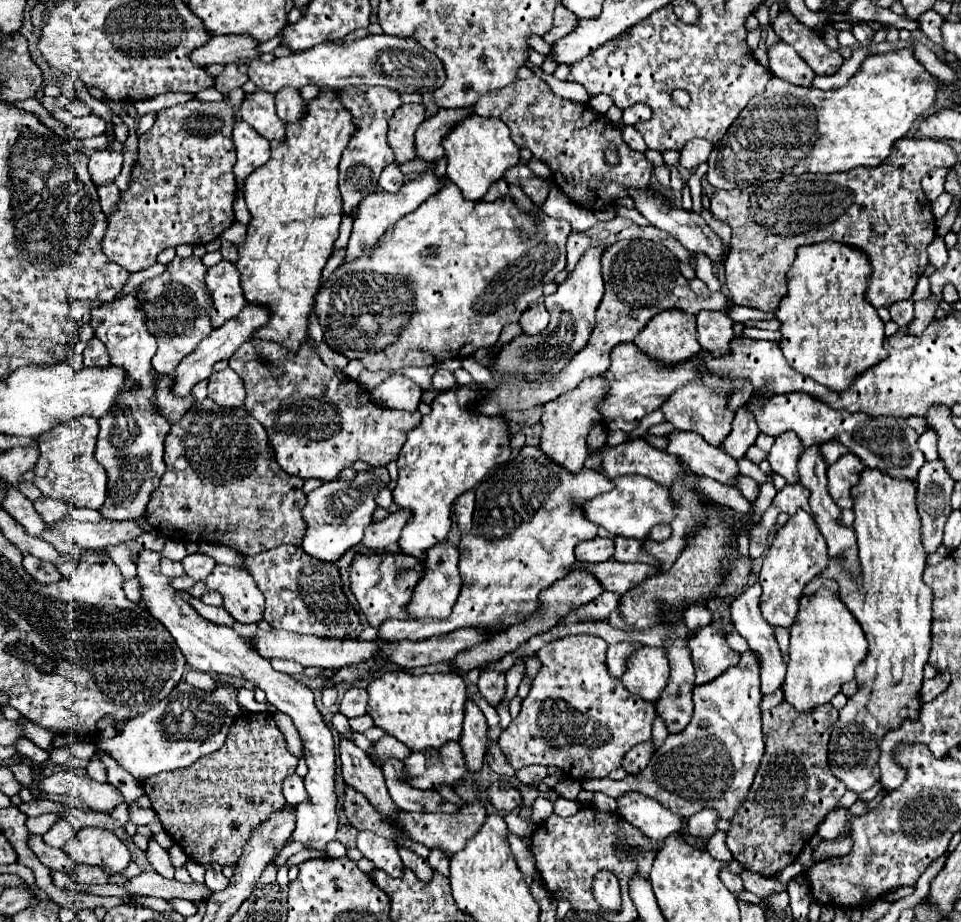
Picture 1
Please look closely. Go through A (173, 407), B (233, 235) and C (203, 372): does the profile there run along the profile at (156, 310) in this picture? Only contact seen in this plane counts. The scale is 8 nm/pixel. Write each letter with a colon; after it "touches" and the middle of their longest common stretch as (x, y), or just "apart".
A: touches (162, 374)
B: apart
C: touches (191, 351)

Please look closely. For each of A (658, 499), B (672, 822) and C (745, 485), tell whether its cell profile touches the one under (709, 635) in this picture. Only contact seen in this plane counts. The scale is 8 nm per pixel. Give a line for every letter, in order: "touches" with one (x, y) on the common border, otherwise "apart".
A: apart
B: apart
C: apart

